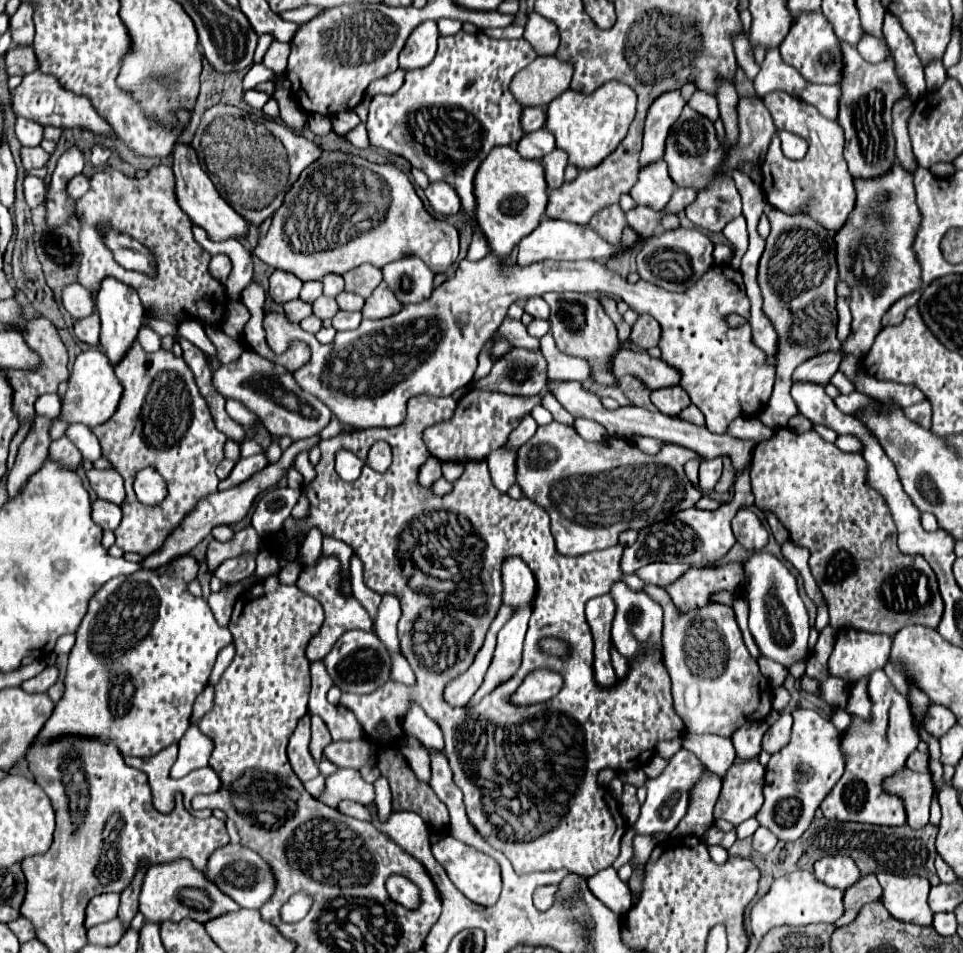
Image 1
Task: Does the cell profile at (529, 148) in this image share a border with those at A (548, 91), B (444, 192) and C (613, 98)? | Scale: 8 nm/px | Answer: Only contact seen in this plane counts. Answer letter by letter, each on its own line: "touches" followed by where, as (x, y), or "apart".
A: apart
B: apart
C: touches (552, 134)

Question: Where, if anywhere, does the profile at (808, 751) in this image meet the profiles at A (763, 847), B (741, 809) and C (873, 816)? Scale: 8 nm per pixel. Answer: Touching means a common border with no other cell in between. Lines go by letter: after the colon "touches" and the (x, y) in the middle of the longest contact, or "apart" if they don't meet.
A: touches (770, 831)
B: touches (762, 792)
C: touches (843, 769)

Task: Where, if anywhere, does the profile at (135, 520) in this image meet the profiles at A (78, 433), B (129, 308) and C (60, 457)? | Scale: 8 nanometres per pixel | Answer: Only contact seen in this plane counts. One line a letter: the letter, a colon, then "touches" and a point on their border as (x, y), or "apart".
A: touches (98, 442)
B: touches (125, 354)
C: apart

